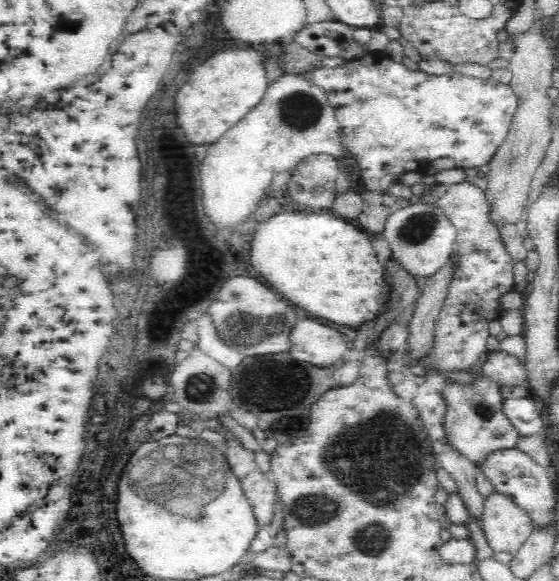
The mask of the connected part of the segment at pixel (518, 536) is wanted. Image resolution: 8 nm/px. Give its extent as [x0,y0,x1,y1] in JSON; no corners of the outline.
[481,489,535,555]

